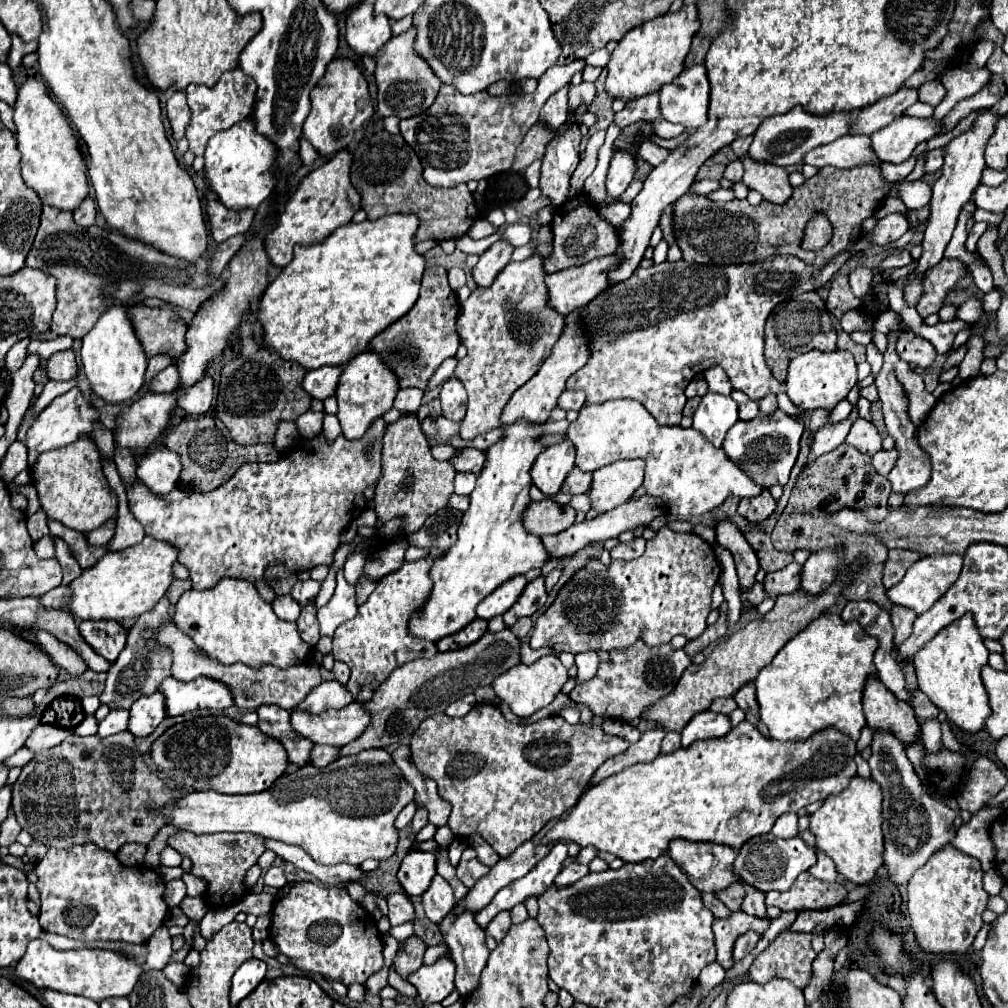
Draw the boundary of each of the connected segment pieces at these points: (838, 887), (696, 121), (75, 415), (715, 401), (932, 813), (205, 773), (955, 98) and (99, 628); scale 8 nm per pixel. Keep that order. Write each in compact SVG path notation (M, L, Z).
M808 871L800 873L798 879L792 883L792 887L785 892L769 891L766 893L765 903L766 906L776 906L783 912L801 911L801 910L824 910L840 905L844 899L848 897L848 889L842 883L832 883L828 885L828 881L820 881L814 879Z
M704 65L684 69L672 83L660 89L660 109L666 121L680 123L688 131L706 123L710 83Z
M78 387L70 389L68 393L56 397L34 421L34 425L28 431L28 439L26 439L26 447L28 447L28 461L30 465L36 465L38 455L56 447L64 447L70 445L74 441L78 441L80 437L90 437L94 433L94 425L100 421L100 413L98 409L94 409L90 405L90 401L80 393Z
M706 393L694 413L694 429L706 437L716 449L722 447L726 431L738 421L738 405L732 397Z
M876 733L872 739L872 757L868 759L872 769L872 779L880 785L884 793L884 865L888 867L890 879L896 885L908 883L912 873L922 867L936 849L952 841L956 835L950 825L956 811L936 801L926 793L910 759L906 757L904 745L892 737L892 733Z
M196 717L190 723L170 727L152 745L152 761L176 785L196 791L214 789L218 793L260 793L284 775L288 755L280 741L264 735L258 727L242 725L230 717Z
M952 67L940 77L940 81L946 87L948 95L938 107L934 107L932 115L937 119L942 119L958 101L970 97L972 93L978 93L990 81L990 71L986 67L978 71L966 71L960 67Z
M82 621L78 631L82 639L110 663L116 661L128 637L128 631L116 621Z

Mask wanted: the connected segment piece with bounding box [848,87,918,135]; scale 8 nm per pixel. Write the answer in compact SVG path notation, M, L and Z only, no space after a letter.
M902 87L892 97L882 97L880 101L868 105L868 109L860 109L856 113L856 121L852 121L850 135L872 135L876 129L890 125L904 109L918 101L918 89Z

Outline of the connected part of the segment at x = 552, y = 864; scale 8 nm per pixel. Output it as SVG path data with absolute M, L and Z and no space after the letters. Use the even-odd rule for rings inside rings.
M558 843L550 849L550 853L538 863L534 865L534 869L524 875L522 879L514 881L512 885L500 889L494 899L490 901L490 905L486 905L482 911L478 911L476 923L486 929L486 925L500 913L500 911L510 911L514 905L524 903L528 897L540 897L552 883L554 877L560 873L562 863L568 859L568 847Z

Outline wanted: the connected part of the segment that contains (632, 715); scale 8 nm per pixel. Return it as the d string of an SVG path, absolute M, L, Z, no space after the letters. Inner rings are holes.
M636 641L632 649L614 649L610 661L600 661L596 677L578 683L570 693L570 699L590 707L594 715L612 717L622 721L634 721L644 715L648 707L672 693L682 671L692 663L684 649L672 649L670 643L648 647L644 641Z

